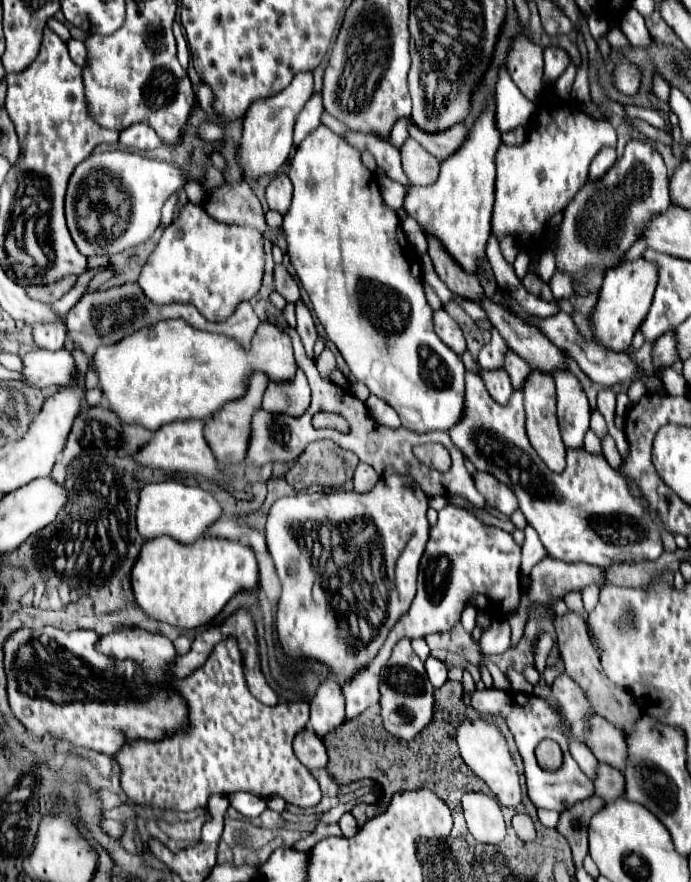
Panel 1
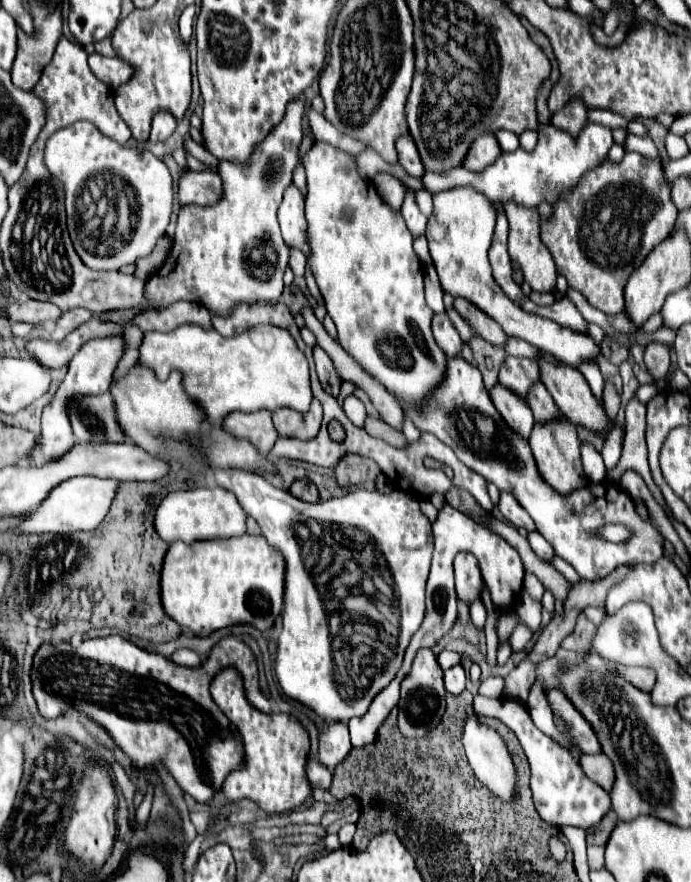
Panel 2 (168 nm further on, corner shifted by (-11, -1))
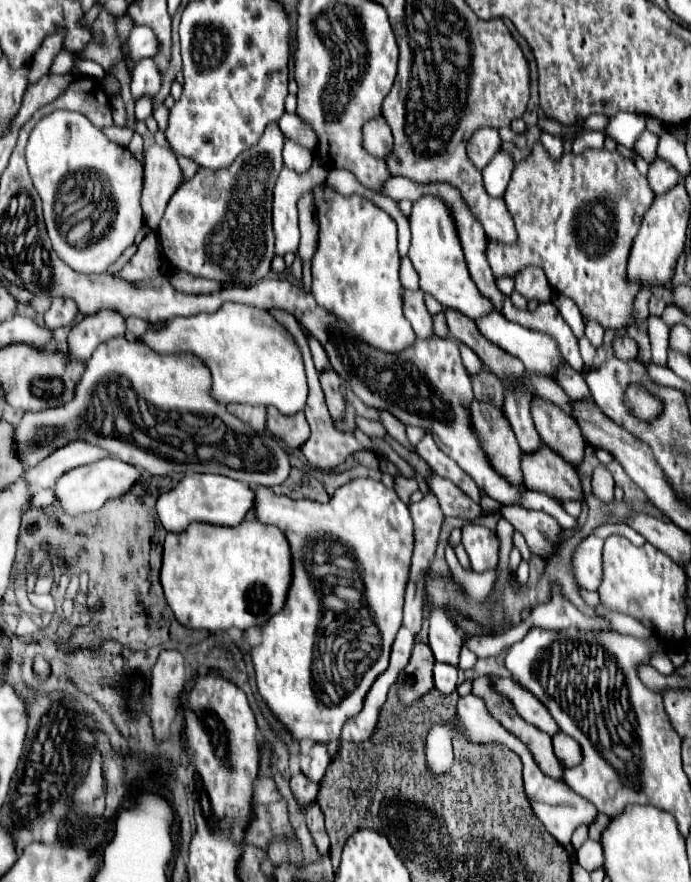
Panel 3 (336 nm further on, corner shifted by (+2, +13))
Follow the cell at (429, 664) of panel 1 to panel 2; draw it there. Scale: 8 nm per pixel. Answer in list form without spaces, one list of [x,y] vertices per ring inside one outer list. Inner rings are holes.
[[[454,665],[450,669],[444,671],[444,683],[446,683],[446,691],[452,695],[458,695],[464,691],[466,685],[466,673],[462,669],[462,665]]]

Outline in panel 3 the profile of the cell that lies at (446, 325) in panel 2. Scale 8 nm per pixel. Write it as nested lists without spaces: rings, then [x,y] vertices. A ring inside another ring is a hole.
[[[401,291],[403,297],[403,315],[411,323],[417,337],[431,337],[433,335],[433,317],[429,315],[423,293],[421,291]]]

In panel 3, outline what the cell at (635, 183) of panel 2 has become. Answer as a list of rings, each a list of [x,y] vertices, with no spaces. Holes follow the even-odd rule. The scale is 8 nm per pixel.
[[[537,141],[527,159],[515,165],[503,197],[517,229],[517,241],[511,245],[491,239],[487,241],[487,263],[495,277],[515,277],[525,267],[539,267],[545,271],[549,287],[573,299],[585,319],[597,321],[605,329],[635,325],[633,301],[641,283],[629,281],[627,259],[643,215],[655,195],[631,159],[621,157],[617,151],[609,153],[607,149],[587,149],[581,155],[565,153],[561,159],[553,161],[545,147]]]

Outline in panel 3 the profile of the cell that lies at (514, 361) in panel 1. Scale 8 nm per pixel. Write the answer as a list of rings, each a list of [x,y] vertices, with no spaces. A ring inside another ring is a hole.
[[[535,397],[531,403],[533,421],[537,425],[537,433],[541,441],[549,445],[557,455],[561,455],[569,465],[579,467],[585,455],[585,437],[579,425],[553,403]]]

